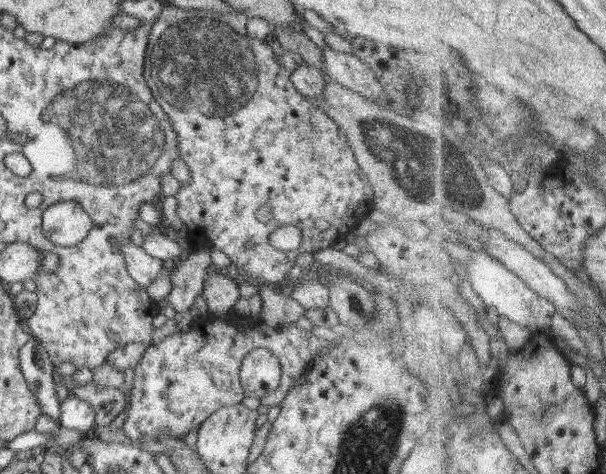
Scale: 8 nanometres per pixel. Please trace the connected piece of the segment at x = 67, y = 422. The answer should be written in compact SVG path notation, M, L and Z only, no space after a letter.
M69 394L59 405L60 426L74 429L82 435L96 431L95 412L89 402Z

